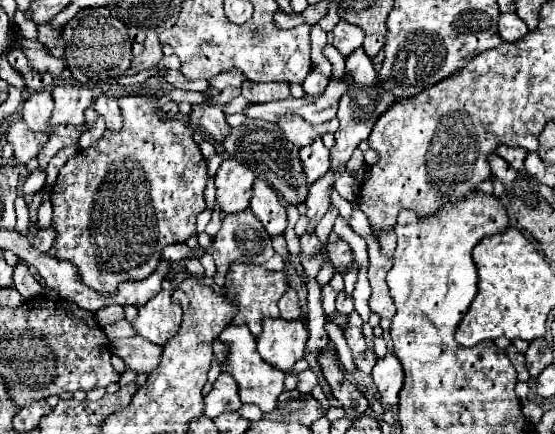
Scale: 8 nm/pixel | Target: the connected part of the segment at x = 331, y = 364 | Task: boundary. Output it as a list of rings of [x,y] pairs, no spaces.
[[[323,352],[319,356],[319,362],[321,362],[323,374],[331,386],[333,396],[341,402],[341,406],[345,410],[345,416],[349,416],[349,418],[363,416],[365,410],[369,408],[369,400],[349,380],[343,378],[343,374],[339,372],[339,368],[335,364],[335,356],[329,352]]]

